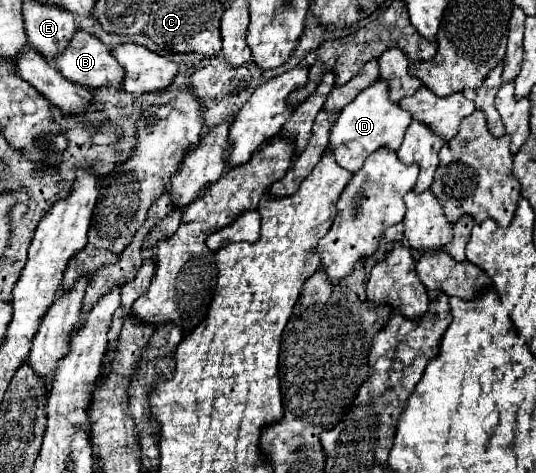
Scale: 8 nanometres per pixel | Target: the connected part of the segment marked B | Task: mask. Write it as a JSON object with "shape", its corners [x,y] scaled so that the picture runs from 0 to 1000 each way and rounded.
{"shape":[[[144,61],[136,70],[136,82],[125,91],[125,99],[99,125],[103,142],[114,150],[114,159],[136,175],[159,180],[159,184],[222,184],[226,180],[226,137],[218,125],[211,125],[200,95],[192,95],[177,74],[159,70]]]}

